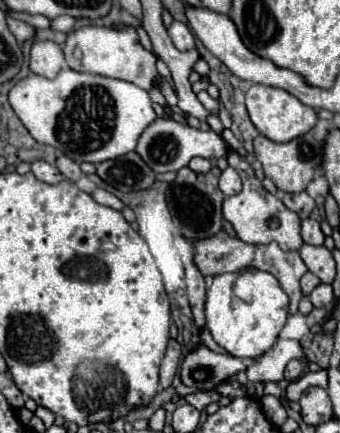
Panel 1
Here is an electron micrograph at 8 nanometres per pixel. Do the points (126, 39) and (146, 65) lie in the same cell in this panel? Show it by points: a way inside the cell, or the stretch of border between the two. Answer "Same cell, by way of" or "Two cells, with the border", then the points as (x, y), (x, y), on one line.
Same cell, by way of (139, 54)

